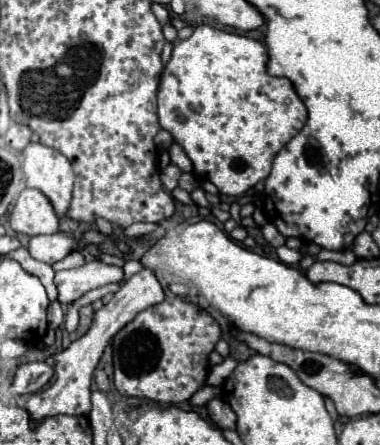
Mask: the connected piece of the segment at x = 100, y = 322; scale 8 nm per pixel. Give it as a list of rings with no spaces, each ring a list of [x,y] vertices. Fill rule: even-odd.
[[[142,269],[140,273],[132,275],[116,293],[114,297],[104,303],[100,309],[94,311],[92,323],[88,327],[88,331],[70,343],[68,349],[64,349],[58,355],[46,358],[45,362],[54,367],[56,371],[56,383],[50,385],[44,391],[38,391],[34,395],[28,397],[24,409],[28,413],[28,421],[30,421],[30,429],[36,429],[44,419],[54,417],[54,415],[88,415],[90,413],[90,385],[92,385],[92,375],[94,369],[98,367],[98,361],[108,345],[108,341],[128,323],[132,321],[140,311],[162,303],[164,301],[164,289],[160,285],[160,281],[156,279],[152,269]]]

